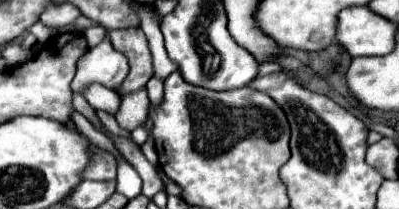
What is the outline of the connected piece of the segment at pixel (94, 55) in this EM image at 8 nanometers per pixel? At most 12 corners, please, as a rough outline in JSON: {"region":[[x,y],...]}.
{"region":[[109,33],[81,57],[75,93],[91,83],[115,91],[129,73],[127,57]]}

